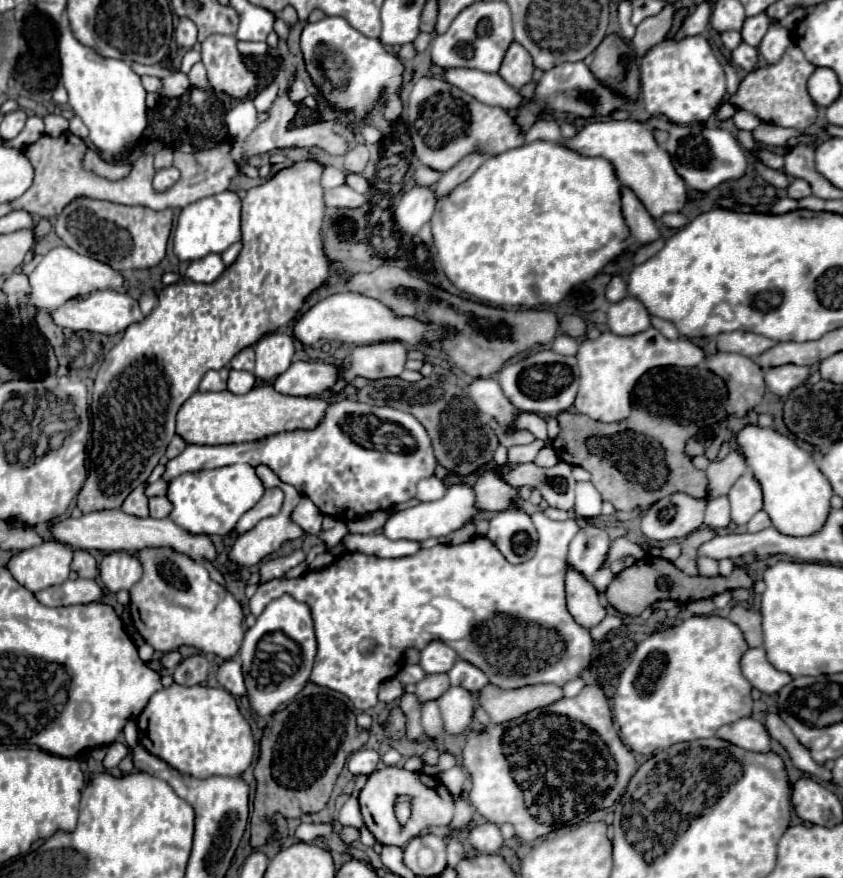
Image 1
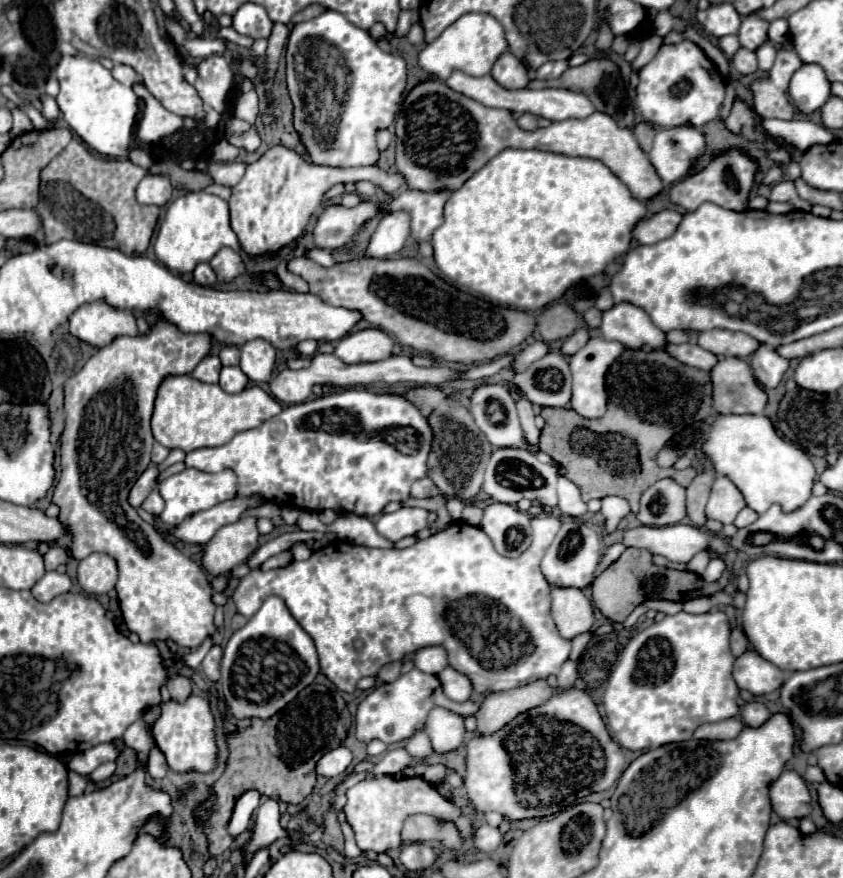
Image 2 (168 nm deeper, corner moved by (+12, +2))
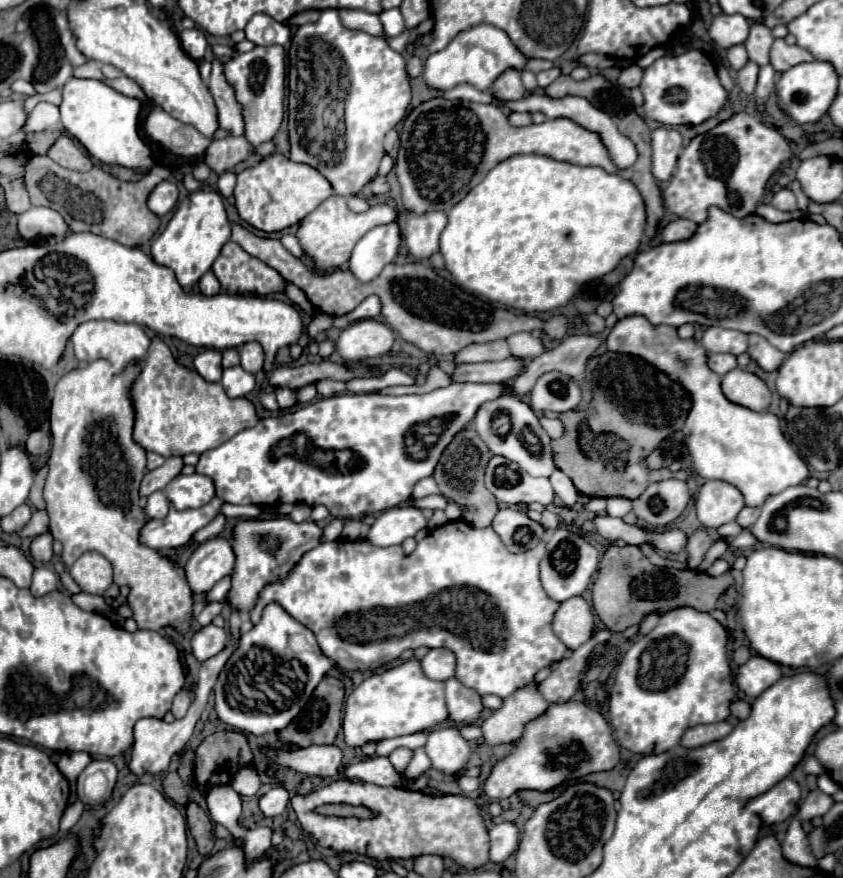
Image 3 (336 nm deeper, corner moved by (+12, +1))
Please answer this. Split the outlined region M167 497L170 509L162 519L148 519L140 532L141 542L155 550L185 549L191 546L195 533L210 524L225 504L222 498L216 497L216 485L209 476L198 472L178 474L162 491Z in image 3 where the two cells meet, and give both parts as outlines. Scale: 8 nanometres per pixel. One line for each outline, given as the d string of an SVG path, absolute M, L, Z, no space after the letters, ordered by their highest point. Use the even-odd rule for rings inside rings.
M198 472L194 474L178 474L162 491L167 497L170 507L183 511L202 508L216 498L216 485L209 476Z
M216 497L202 508L179 511L170 507L165 518L146 521L140 532L141 542L155 550L189 548L195 533L221 514L223 504L225 501Z

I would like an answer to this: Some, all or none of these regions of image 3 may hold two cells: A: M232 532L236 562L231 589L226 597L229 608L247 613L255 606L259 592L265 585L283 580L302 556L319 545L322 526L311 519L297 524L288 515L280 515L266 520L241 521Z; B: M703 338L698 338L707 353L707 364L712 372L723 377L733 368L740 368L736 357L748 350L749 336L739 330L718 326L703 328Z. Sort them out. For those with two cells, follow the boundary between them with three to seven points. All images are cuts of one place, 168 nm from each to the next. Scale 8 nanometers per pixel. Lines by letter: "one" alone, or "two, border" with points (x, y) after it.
A: one
B: two, border (707, 353), (711, 351), (731, 353), (735, 357)

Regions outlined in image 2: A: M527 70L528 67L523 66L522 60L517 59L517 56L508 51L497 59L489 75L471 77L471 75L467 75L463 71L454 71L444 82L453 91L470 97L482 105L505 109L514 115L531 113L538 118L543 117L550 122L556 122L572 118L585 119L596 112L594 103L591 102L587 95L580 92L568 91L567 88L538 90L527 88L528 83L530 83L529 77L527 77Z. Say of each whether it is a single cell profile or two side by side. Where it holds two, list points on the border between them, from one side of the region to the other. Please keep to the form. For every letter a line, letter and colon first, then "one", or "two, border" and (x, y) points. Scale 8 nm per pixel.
A: two, border (489, 74), (506, 88), (526, 88)

